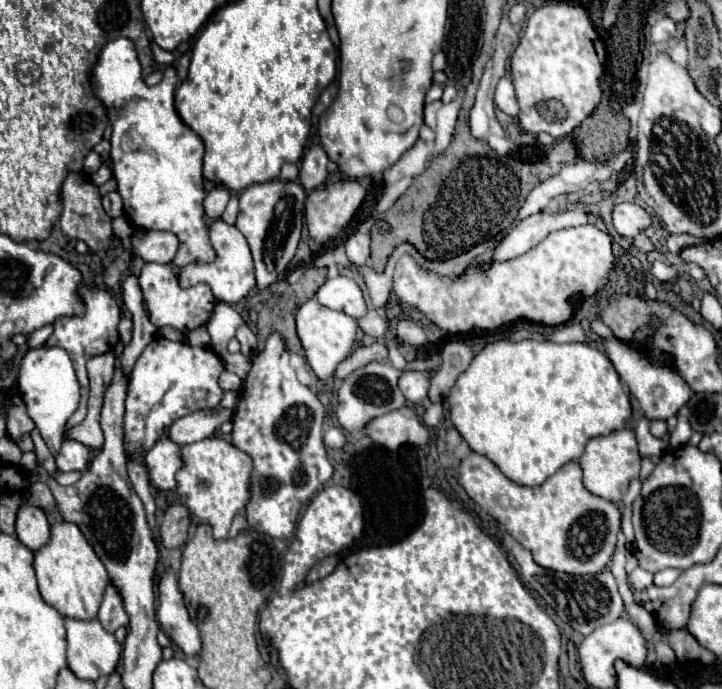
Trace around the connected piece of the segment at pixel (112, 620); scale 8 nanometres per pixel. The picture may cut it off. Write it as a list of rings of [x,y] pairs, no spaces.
[[[111,583],[105,587],[105,593],[103,593],[103,601],[101,601],[97,619],[101,621],[101,625],[109,633],[113,633],[119,627],[127,627],[129,625],[129,617],[125,613],[123,599],[119,595],[119,589],[115,585],[111,585]]]

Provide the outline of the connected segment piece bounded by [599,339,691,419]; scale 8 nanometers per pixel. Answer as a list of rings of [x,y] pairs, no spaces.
[[[603,339],[599,343],[603,345],[605,355],[611,359],[611,363],[615,365],[621,379],[629,385],[629,393],[641,403],[647,419],[669,419],[689,401],[691,389],[689,389],[687,381],[673,367],[653,365],[651,361],[645,359],[643,353],[639,353],[637,349],[629,347],[629,343],[623,343],[623,341]]]

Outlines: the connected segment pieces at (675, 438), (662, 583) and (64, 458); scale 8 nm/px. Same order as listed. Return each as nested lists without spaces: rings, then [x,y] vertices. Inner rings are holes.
[[[679,415],[677,427],[675,427],[675,431],[671,433],[671,447],[673,447],[673,449],[683,447],[683,445],[689,441],[691,433],[693,433],[693,431],[691,431],[691,425],[689,425],[687,417],[685,417],[685,415]]]
[[[673,569],[659,571],[659,573],[655,573],[655,585],[657,585],[657,587],[667,587],[667,585],[671,585],[679,575],[681,575],[681,571],[673,571]]]
[[[65,439],[59,453],[55,455],[55,465],[61,473],[69,473],[69,471],[85,471],[89,465],[91,453],[89,447],[85,447],[83,443]]]

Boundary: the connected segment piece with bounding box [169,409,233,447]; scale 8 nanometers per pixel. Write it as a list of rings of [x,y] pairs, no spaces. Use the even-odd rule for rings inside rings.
[[[205,409],[205,411],[195,411],[193,415],[185,415],[171,423],[169,439],[181,447],[201,441],[201,439],[207,439],[207,437],[215,435],[215,431],[219,429],[219,425],[223,421],[231,419],[231,413],[233,411],[229,411],[229,409],[223,409],[219,413]]]

